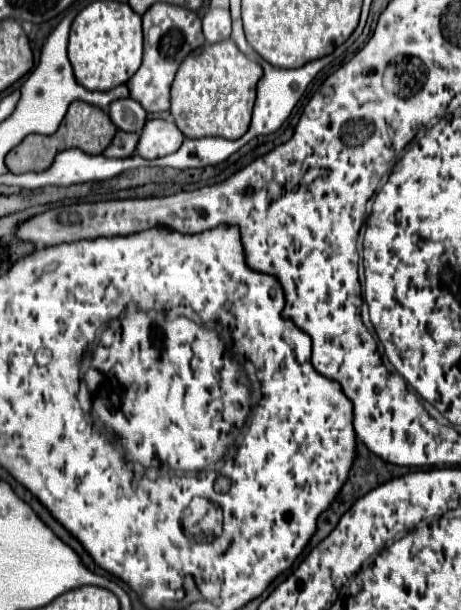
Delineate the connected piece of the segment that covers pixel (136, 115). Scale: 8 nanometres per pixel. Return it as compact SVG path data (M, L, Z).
M131 97L111 103L109 117L117 125L117 129L127 131L127 133L141 133L145 121L147 121L145 109L137 101L133 101Z

